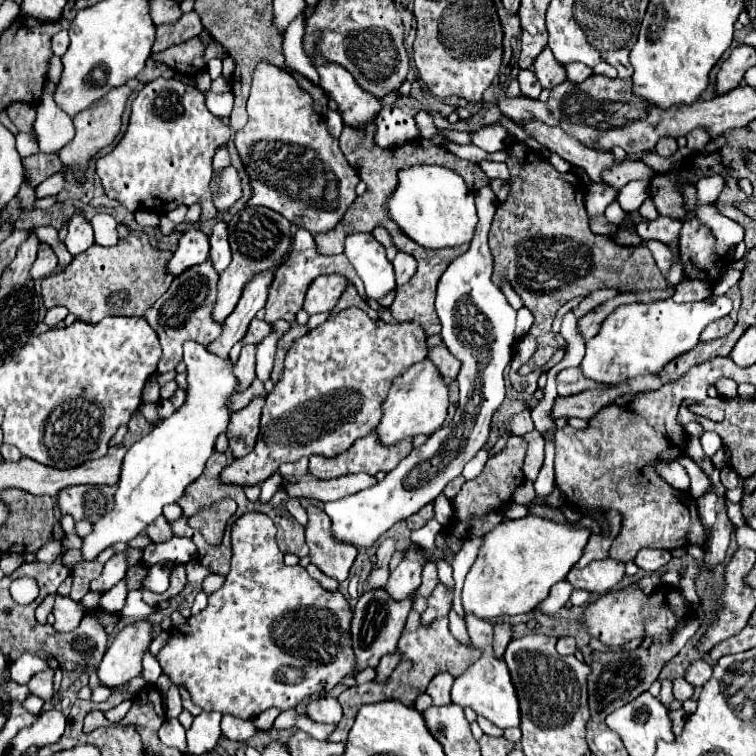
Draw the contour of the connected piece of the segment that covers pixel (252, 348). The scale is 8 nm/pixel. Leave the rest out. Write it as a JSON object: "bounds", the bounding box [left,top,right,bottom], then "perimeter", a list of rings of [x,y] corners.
{"bounds":[234,345,256,393],"perimeter":[[[244,345],[240,359],[234,365],[234,375],[238,381],[238,389],[236,393],[242,393],[248,389],[248,385],[252,383],[254,375],[254,355],[256,355],[256,345]]]}

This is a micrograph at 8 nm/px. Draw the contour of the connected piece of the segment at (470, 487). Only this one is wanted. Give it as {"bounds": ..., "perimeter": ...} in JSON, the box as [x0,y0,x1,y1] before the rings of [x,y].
{"bounds":[450,437,526,535],"perimeter":[[[510,437],[506,447],[488,459],[484,471],[472,479],[466,481],[460,489],[460,493],[456,495],[456,499],[452,499],[452,509],[454,509],[454,517],[450,521],[450,527],[460,533],[460,535],[468,535],[468,523],[470,517],[482,517],[484,513],[492,511],[492,509],[506,509],[506,505],[510,505],[512,493],[518,485],[524,483],[524,473],[522,473],[522,461],[526,455],[526,441],[518,439],[518,437]]]}

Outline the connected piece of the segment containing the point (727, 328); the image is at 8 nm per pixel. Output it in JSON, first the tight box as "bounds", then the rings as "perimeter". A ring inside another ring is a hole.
{"bounds":[700,317,734,341],"perimeter":[[[724,317],[724,319],[720,319],[720,321],[714,321],[714,323],[710,323],[710,325],[708,325],[708,327],[702,331],[700,339],[702,339],[702,341],[718,339],[718,337],[724,337],[724,335],[728,335],[732,329],[734,329],[734,321],[732,321],[730,317]]]}

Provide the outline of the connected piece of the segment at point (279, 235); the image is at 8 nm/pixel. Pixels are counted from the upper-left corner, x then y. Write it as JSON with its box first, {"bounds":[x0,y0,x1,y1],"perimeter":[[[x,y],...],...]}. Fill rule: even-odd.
{"bounds":[212,207,290,323],"perimeter":[[[244,207],[228,221],[228,241],[232,249],[232,263],[218,279],[218,297],[212,309],[212,321],[216,323],[222,323],[226,315],[230,315],[230,309],[238,303],[238,295],[242,295],[242,283],[246,283],[254,271],[270,269],[278,263],[278,259],[282,259],[282,255],[286,255],[290,249],[290,221],[266,207]]]}

